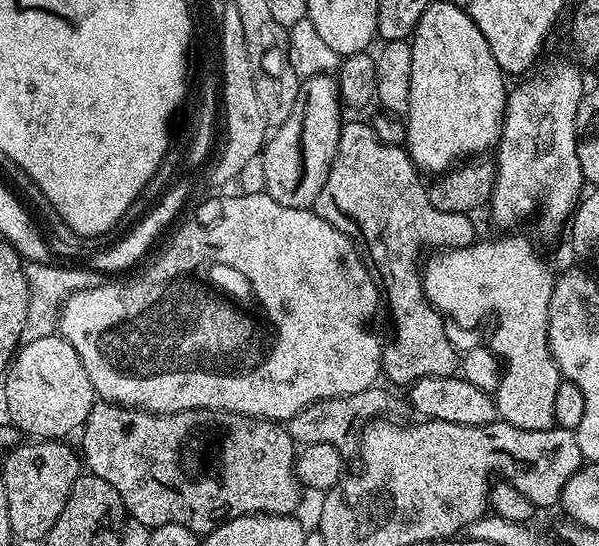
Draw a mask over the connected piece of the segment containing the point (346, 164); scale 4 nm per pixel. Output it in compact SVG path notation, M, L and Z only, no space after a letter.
M346 119L342 123L339 146L325 183L325 192L333 198L334 204L347 217L357 223L357 228L365 239L365 248L369 251L374 266L377 267L376 279L384 282L389 289L389 298L393 305L391 319L397 324L397 342L390 349L389 356L382 357L381 370L384 379L389 379L390 385L410 386L421 378L452 376L459 368L459 354L451 346L445 333L446 317L442 316L434 308L433 303L425 297L421 285L419 267L423 260L421 251L424 248L429 248L428 250L465 248L466 245L474 243L478 233L476 234L477 228L473 225L472 215L463 212L447 214L447 210L435 210L435 206L431 206L426 181L421 181L422 173L409 157L408 151L401 146L396 148L393 144L384 144L383 141L376 140L376 136L376 130L361 120Z

